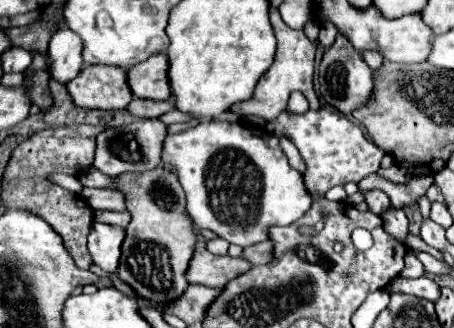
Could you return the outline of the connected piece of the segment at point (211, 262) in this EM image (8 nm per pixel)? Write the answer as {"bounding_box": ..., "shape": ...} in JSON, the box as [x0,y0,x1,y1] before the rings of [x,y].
{"bounding_box":[186,234,250,288],"shape":[[[198,234],[196,250],[190,260],[186,280],[190,284],[204,284],[210,288],[224,288],[228,280],[250,270],[250,262],[232,256],[214,256],[206,250],[206,240]]]}

